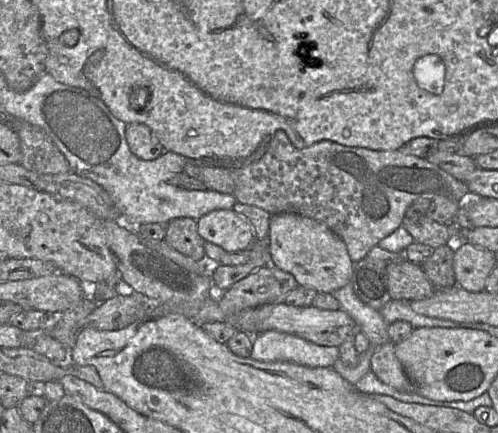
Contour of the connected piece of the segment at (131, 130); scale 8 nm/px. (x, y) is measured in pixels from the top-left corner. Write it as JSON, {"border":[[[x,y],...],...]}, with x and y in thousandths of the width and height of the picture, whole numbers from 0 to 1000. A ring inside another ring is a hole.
{"border":[[[255,286],[251,314],[263,351],[285,370],[309,370],[335,349],[291,286]]]}

